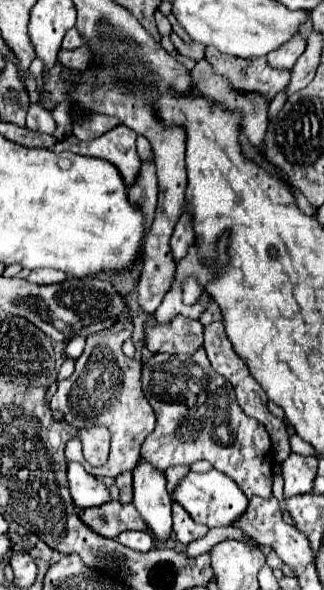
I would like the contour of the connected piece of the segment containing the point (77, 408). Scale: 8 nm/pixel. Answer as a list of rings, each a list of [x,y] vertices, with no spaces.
[[[121,320],[121,324],[115,324],[113,328],[109,328],[109,332],[99,332],[97,336],[89,336],[83,354],[77,358],[75,372],[67,380],[57,382],[57,392],[51,400],[51,412],[63,412],[65,422],[73,424],[75,428],[105,426],[111,432],[111,454],[109,454],[107,464],[101,466],[101,468],[85,468],[93,476],[111,476],[111,478],[115,478],[121,472],[131,472],[137,466],[137,460],[141,458],[139,448],[141,448],[143,440],[155,428],[155,412],[153,412],[149,400],[145,398],[145,394],[141,390],[141,362],[137,362],[133,358],[127,358],[121,350],[123,342],[129,340],[131,334],[133,334],[131,320]]]

